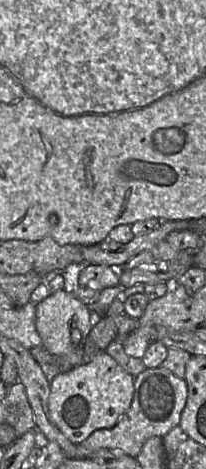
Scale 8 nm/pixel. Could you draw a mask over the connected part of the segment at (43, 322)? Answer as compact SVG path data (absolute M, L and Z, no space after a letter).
M69 280L69 290L59 290L50 294L47 298L36 304L36 329L42 340L42 347L53 356L61 357L70 353L75 345L72 342L72 332L77 329L80 331L82 338L86 338L92 328L94 313L87 305L81 302L74 294L71 293Z

